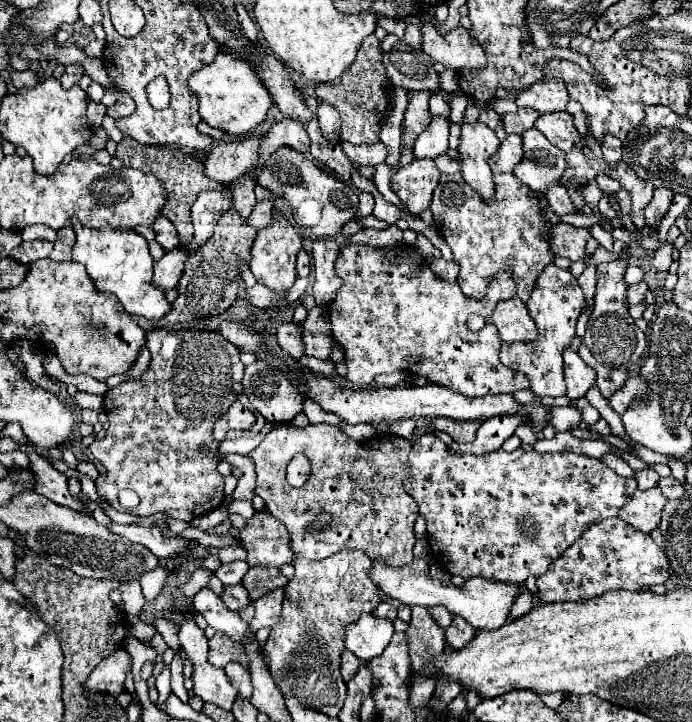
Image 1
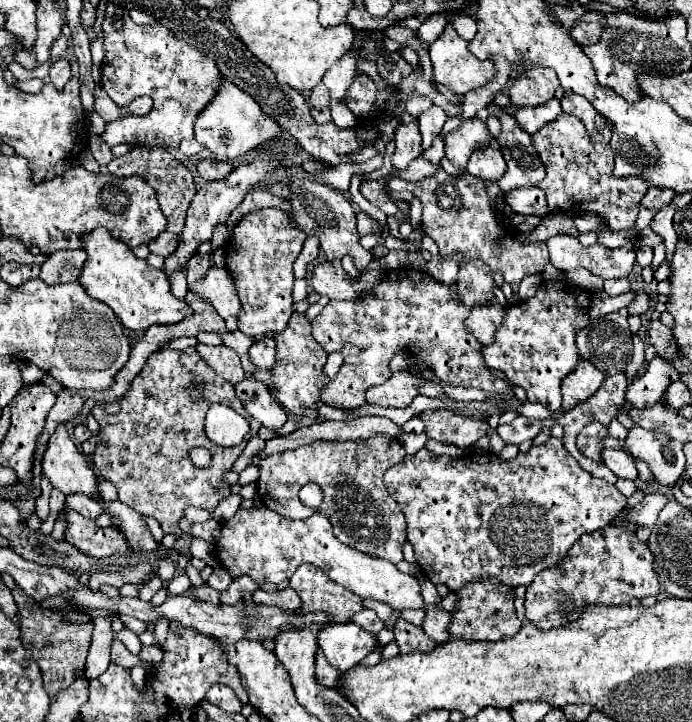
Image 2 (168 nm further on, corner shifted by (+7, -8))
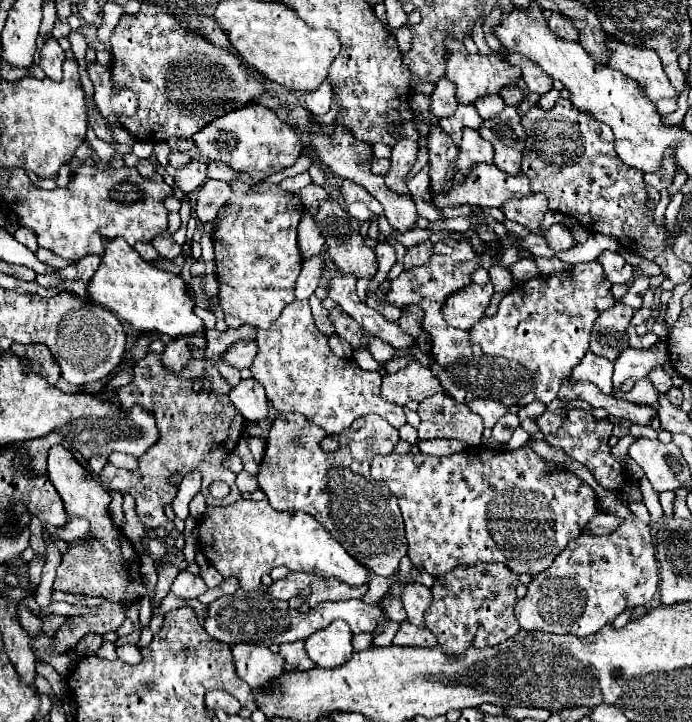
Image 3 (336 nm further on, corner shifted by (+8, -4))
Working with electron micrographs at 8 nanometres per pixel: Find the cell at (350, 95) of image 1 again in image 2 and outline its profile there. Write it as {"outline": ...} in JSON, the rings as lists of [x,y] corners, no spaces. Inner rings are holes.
{"outline":[[[320,84],[320,86],[316,86],[312,90],[310,104],[312,106],[330,106],[330,92],[328,92],[328,88],[324,84]]]}

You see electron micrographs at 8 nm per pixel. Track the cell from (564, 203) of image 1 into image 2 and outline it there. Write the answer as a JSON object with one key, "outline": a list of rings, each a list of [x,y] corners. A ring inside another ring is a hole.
{"outline":[[[538,186],[512,190],[512,192],[506,194],[506,202],[510,204],[510,208],[514,212],[524,214],[524,216],[536,214],[536,216],[542,216],[544,218],[544,216],[550,214],[548,202],[546,202],[546,194]]]}

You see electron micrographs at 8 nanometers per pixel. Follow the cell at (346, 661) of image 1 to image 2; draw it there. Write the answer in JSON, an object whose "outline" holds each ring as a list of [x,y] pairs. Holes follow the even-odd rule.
{"outline":[[[318,650],[316,652],[316,678],[320,684],[330,686],[330,688],[338,688],[338,680],[340,680],[340,672],[336,668],[332,668],[332,664],[324,658],[324,654]]]}

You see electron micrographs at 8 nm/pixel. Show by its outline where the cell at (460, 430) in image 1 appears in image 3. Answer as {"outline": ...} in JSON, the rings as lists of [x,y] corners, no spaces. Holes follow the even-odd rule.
{"outline":[[[437,392],[423,400],[417,408],[421,424],[417,426],[419,440],[455,438],[467,446],[481,444],[483,422],[467,406],[455,402],[445,392]]]}

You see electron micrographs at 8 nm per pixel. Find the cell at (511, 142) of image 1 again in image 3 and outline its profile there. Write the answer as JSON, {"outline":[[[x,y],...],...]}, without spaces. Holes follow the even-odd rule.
{"outline":[[[467,128],[467,130],[463,130],[455,168],[459,172],[467,174],[467,170],[471,170],[471,166],[479,164],[479,162],[487,162],[487,164],[493,162],[493,146],[487,140],[483,140],[477,130]]]}

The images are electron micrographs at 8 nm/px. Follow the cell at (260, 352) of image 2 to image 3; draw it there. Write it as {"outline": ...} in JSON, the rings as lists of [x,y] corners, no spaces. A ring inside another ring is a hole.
{"outline":[[[237,340],[235,344],[231,344],[231,346],[225,350],[223,360],[225,360],[229,366],[233,366],[233,368],[243,370],[243,368],[249,368],[249,366],[251,366],[255,354],[257,354],[255,342],[251,342],[251,340]]]}

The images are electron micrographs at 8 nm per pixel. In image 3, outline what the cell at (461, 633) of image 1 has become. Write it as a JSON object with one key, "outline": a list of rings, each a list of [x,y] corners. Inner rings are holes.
{"outline":[[[409,584],[401,592],[401,602],[407,610],[407,620],[415,626],[423,626],[423,614],[431,604],[431,590],[421,584]]]}

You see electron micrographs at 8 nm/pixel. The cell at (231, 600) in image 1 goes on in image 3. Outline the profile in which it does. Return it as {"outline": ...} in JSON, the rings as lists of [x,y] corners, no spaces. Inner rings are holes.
{"outline":[[[181,570],[179,576],[175,578],[173,586],[171,586],[171,592],[173,592],[177,598],[183,598],[183,600],[199,598],[201,594],[207,592],[207,584],[205,584],[199,576],[195,576],[195,574],[187,572],[187,570]]]}

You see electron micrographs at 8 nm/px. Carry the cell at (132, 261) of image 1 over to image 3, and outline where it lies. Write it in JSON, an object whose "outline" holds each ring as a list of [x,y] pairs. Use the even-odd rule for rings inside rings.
{"outline":[[[123,238],[105,244],[99,270],[87,286],[89,298],[135,326],[139,332],[161,332],[171,338],[187,338],[205,332],[203,320],[195,316],[193,296],[181,276],[153,268]]]}

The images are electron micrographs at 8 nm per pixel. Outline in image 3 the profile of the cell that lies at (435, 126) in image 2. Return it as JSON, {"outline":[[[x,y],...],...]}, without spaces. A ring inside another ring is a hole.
{"outline":[[[447,76],[439,78],[439,82],[435,84],[435,92],[431,94],[431,112],[437,118],[443,116],[451,116],[457,110],[457,98],[455,98],[455,86],[451,86],[451,82],[447,82]]]}

